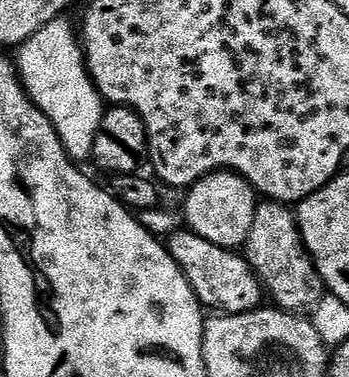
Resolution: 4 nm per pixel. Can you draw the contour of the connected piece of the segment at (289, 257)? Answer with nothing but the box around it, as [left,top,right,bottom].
[244,201,324,312]

